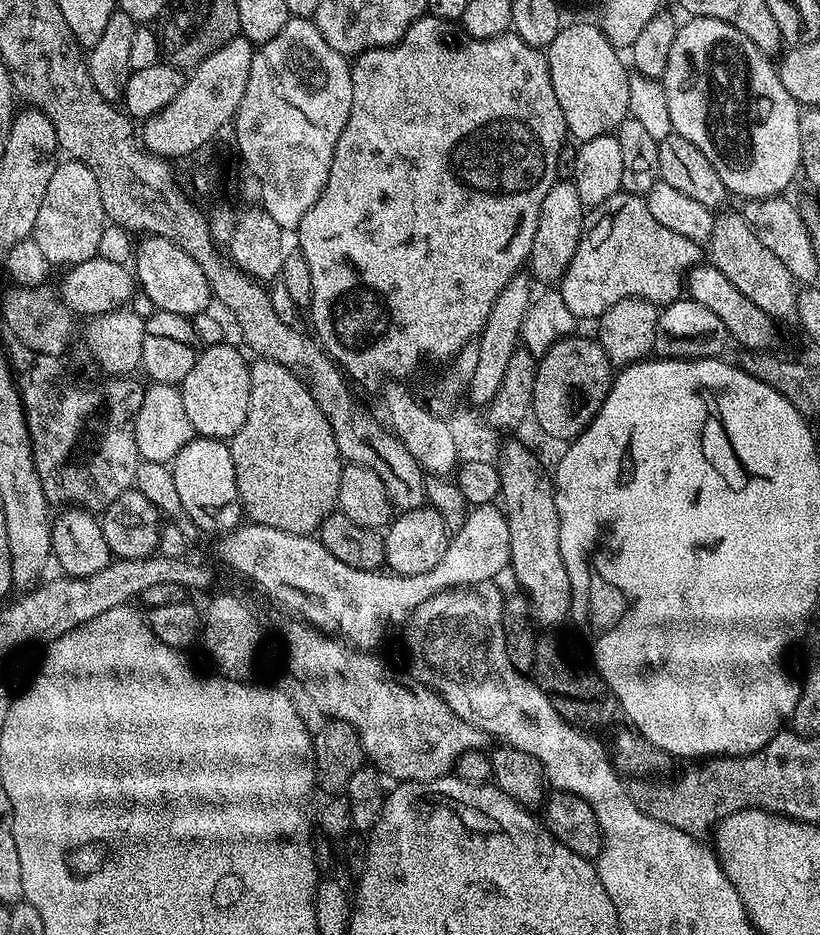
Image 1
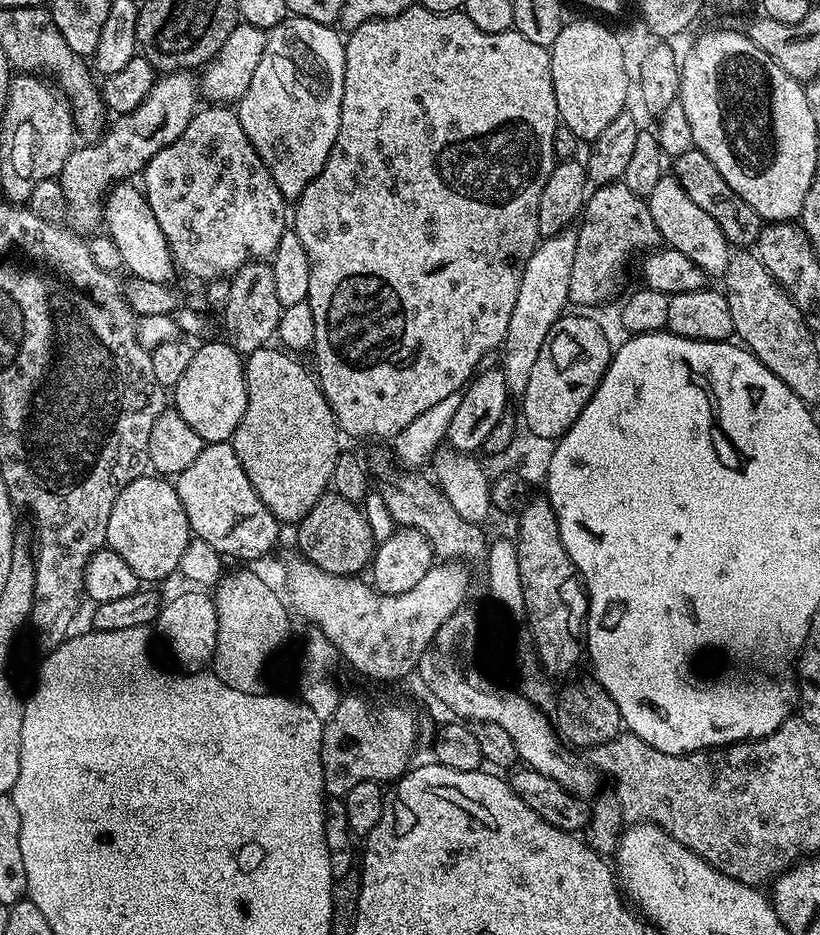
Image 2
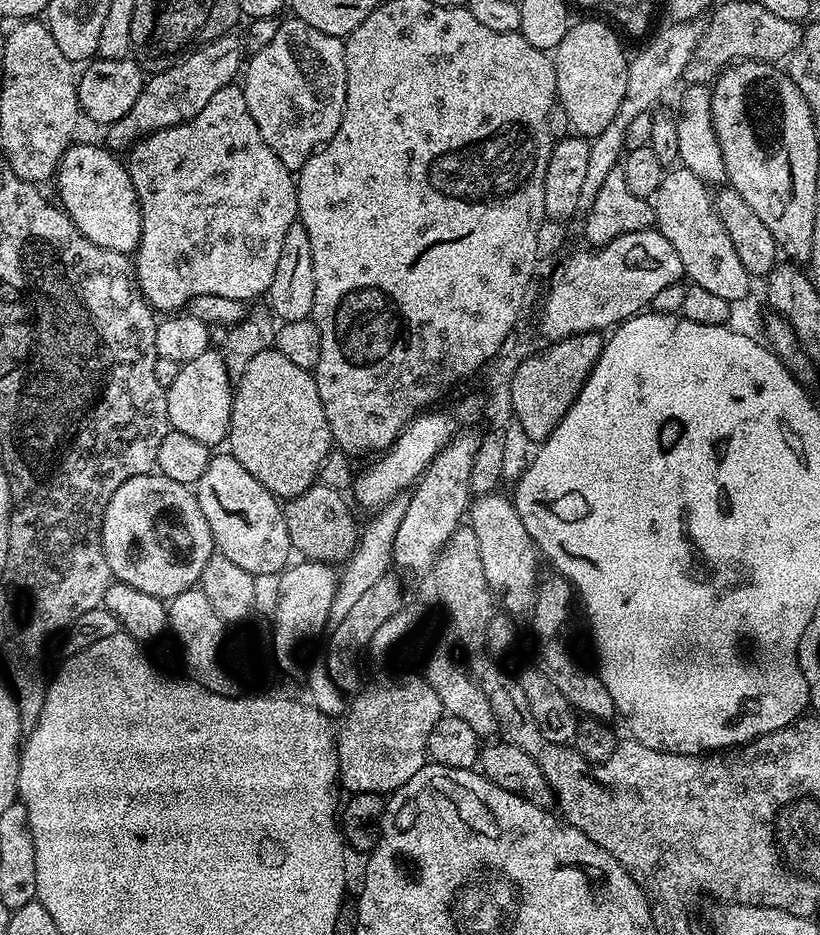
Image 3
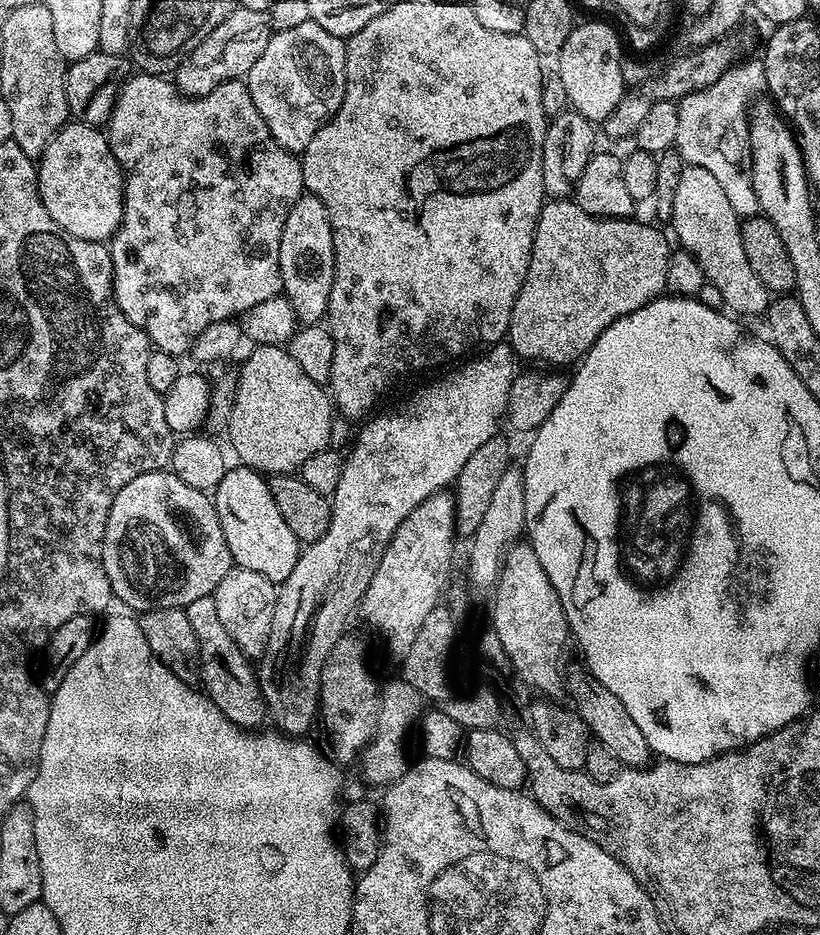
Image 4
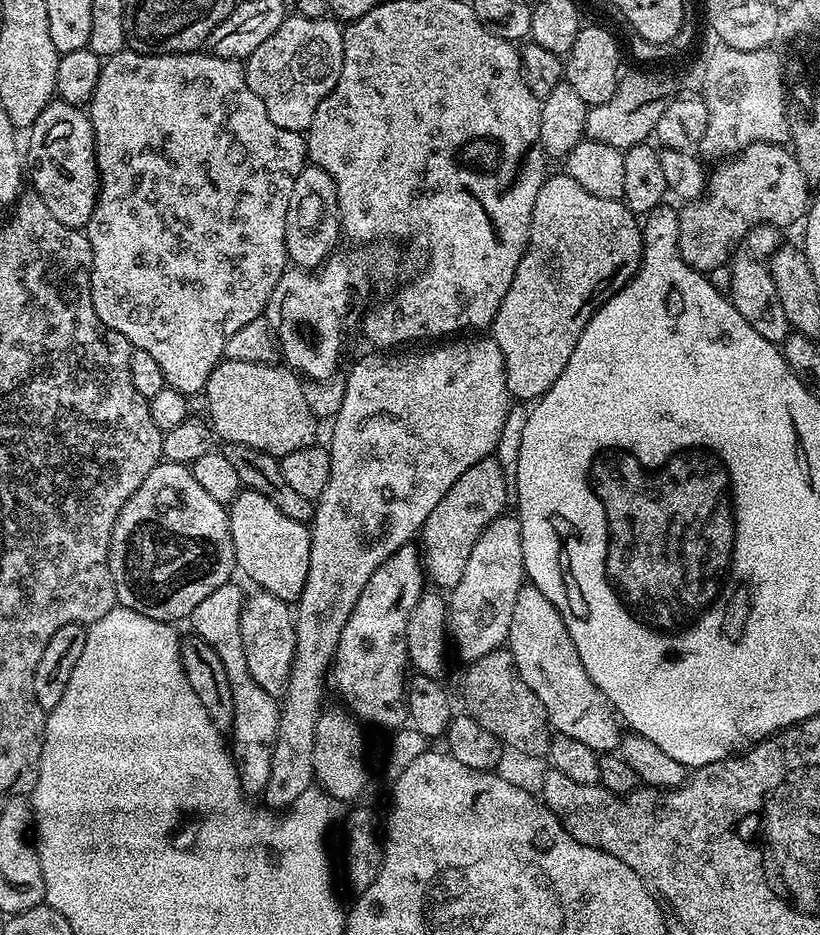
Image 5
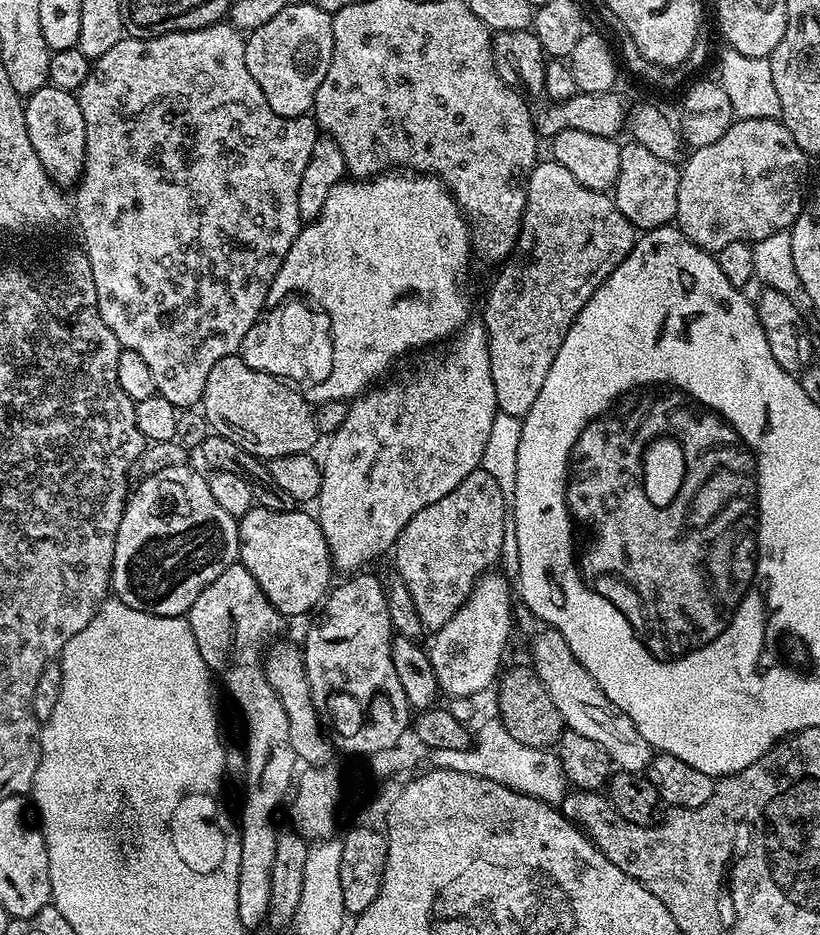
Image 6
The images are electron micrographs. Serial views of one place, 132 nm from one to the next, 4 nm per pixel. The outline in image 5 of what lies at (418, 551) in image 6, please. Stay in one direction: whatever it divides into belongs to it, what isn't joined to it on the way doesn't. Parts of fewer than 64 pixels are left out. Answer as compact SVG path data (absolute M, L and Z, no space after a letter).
M496 458L479 460L466 470L446 490L442 502L430 510L430 518L426 518L424 527L418 536L422 543L422 563L427 579L432 580L437 589L451 590L466 569L466 562L470 559L470 552L479 536L499 516L505 515L506 507L510 504L510 485L506 474Z

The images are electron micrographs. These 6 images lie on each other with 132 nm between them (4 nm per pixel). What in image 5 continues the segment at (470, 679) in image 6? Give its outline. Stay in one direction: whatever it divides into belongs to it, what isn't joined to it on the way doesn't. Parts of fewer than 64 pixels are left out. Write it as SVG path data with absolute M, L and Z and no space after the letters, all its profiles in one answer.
M499 516L479 536L466 562L466 569L446 600L445 627L453 649L456 648L466 664L501 647L508 639L517 594L526 578L520 521L510 516Z

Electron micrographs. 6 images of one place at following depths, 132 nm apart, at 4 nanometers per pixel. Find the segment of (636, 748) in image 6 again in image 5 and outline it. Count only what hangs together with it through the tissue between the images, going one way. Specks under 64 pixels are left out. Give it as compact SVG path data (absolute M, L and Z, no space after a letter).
M531 584L523 585L517 594L506 644L519 676L539 697L549 724L559 735L575 738L598 754L619 747L622 731L615 709L586 674L558 609Z

